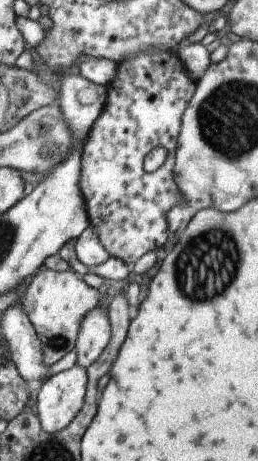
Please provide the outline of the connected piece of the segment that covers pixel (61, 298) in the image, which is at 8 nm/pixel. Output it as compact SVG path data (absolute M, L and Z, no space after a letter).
M43 264L36 270L33 277L26 281L20 308L26 313L28 322L42 346L42 364L51 366L72 348L75 348L76 336L82 318L102 305L103 292L94 290L82 282L75 272L54 272Z

